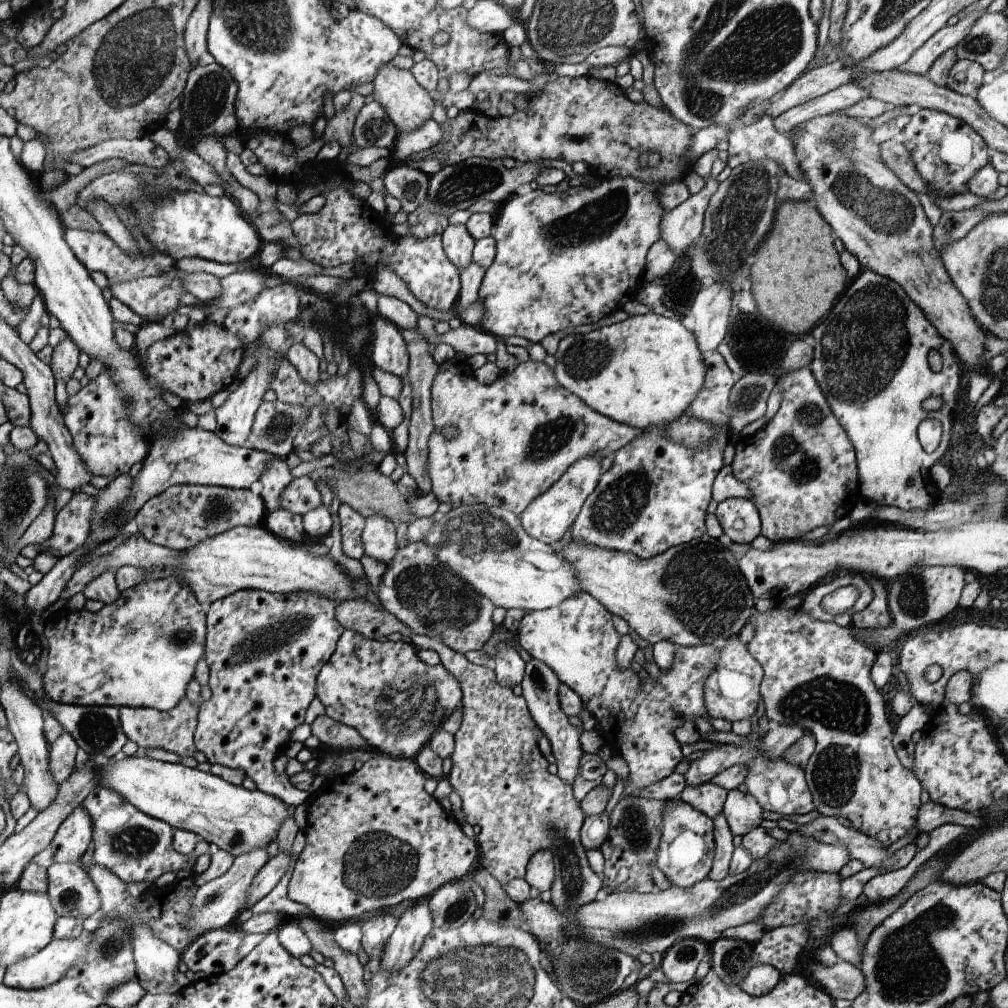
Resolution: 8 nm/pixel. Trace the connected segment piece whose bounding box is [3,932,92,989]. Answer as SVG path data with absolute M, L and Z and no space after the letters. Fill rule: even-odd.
M84 932L76 940L72 939L52 939L46 948L30 958L20 960L19 963L12 964L5 970L3 983L9 987L19 989L40 989L50 987L62 979L72 966L86 954L87 949L91 946L91 933Z

